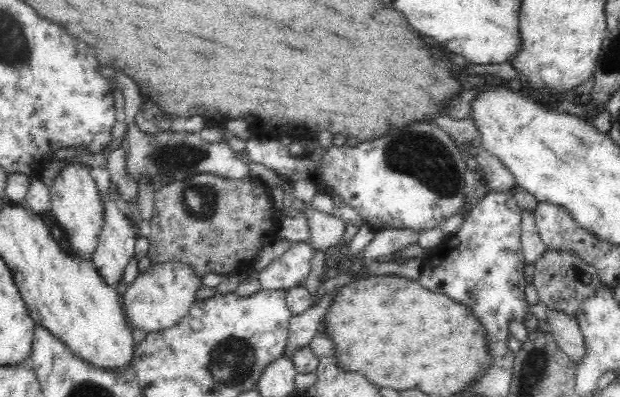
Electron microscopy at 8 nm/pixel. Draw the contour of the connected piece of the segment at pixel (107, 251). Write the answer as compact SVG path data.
M110 189L100 197L104 206L104 225L92 252L92 261L103 283L117 289L125 267L134 256L136 235L131 220L117 208L117 194Z

